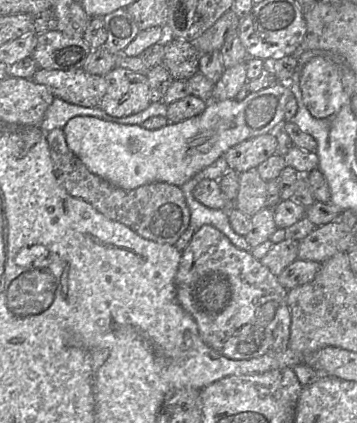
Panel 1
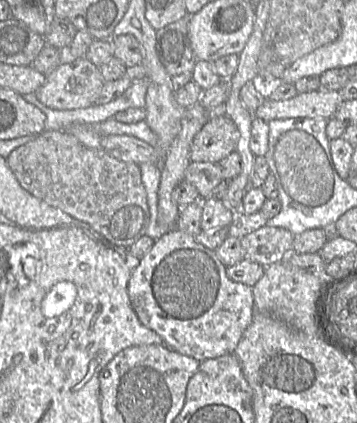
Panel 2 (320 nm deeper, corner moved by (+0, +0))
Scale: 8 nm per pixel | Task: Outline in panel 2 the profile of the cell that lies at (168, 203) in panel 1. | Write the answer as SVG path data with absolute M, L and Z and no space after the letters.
M66 131L42 132L30 142L14 149L6 158L6 162L24 190L86 223L110 243L129 248L147 234L151 221L150 210L137 164L118 160L102 149L86 148Z

